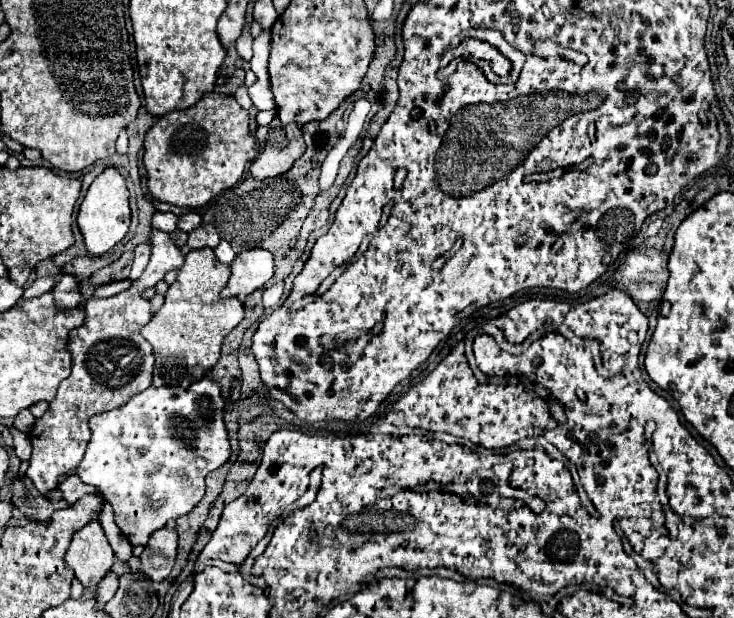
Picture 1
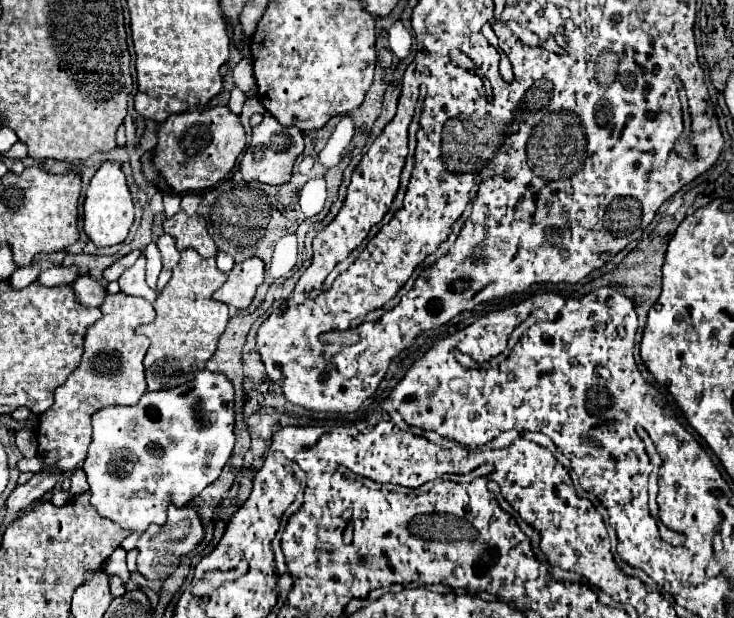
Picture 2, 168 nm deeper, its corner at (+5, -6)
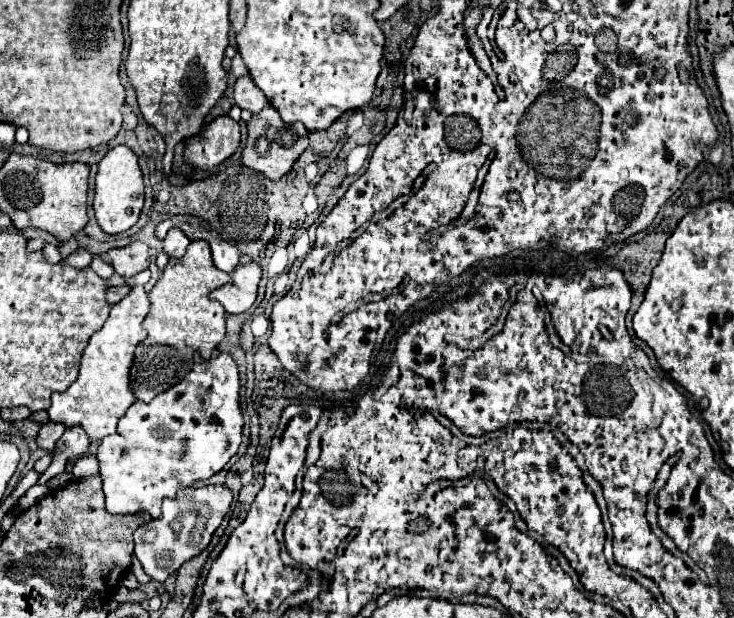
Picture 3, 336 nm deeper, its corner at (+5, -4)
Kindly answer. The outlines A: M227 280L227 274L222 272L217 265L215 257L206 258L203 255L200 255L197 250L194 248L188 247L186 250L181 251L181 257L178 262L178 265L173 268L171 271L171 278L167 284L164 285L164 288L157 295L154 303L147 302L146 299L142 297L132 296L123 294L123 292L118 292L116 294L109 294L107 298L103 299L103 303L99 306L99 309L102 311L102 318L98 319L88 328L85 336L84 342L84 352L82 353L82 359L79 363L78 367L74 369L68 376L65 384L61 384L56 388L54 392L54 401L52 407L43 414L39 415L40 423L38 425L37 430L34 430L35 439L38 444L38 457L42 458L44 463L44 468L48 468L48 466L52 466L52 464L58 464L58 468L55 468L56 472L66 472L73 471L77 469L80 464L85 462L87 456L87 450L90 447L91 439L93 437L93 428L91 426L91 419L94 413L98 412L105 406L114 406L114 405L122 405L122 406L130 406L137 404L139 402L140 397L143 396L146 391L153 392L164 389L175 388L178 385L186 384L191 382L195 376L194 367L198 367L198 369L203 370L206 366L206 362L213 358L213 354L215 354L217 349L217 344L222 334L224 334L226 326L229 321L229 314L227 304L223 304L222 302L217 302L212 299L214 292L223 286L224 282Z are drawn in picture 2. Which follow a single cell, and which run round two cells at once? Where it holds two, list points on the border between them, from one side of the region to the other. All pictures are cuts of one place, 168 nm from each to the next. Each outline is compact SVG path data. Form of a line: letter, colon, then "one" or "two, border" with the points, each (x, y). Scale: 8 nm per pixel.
A: two, border (153, 303), (153, 318), (140, 324), (135, 331), (149, 339), (142, 361), (147, 390)

